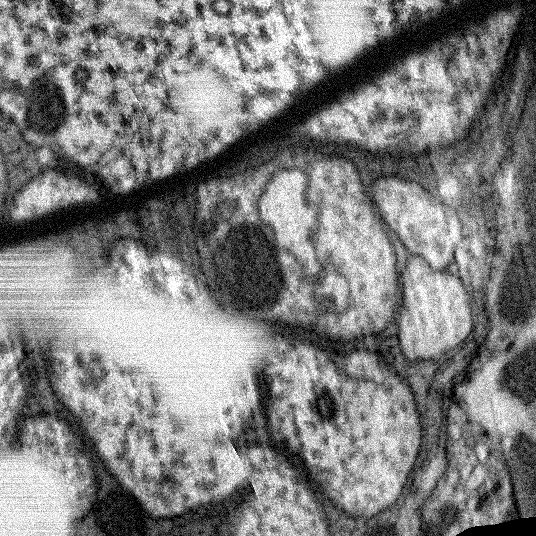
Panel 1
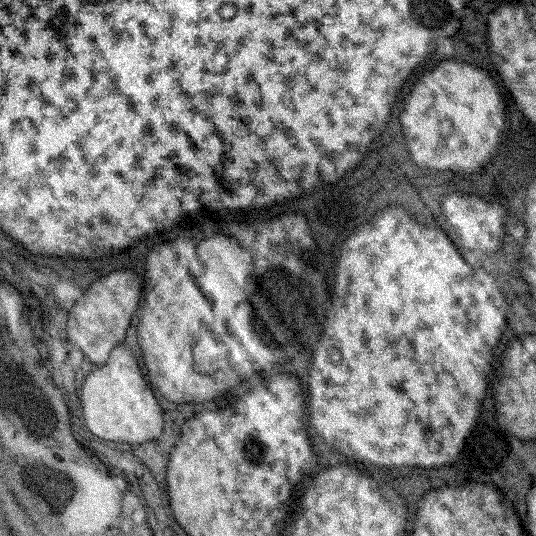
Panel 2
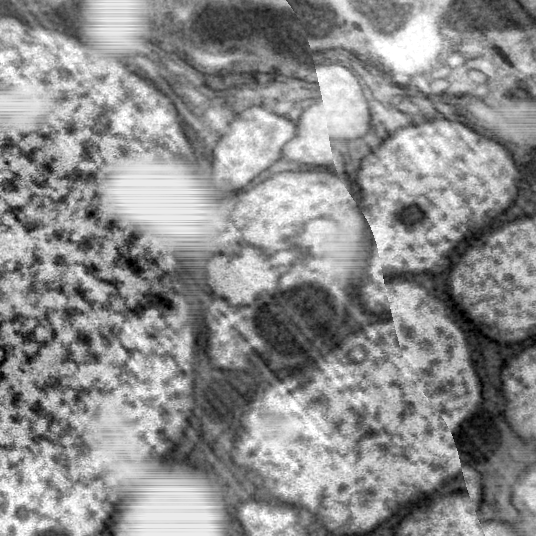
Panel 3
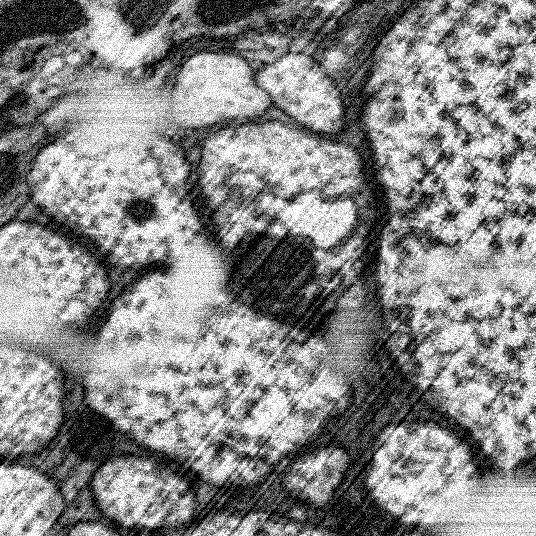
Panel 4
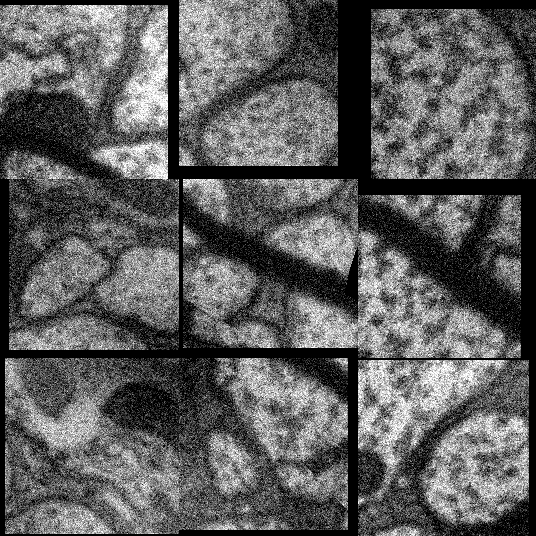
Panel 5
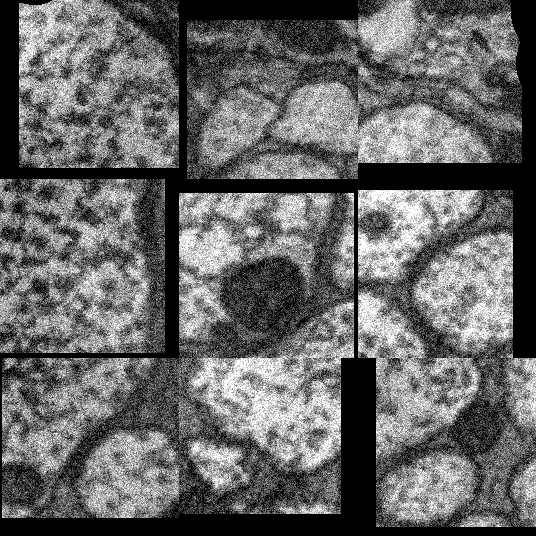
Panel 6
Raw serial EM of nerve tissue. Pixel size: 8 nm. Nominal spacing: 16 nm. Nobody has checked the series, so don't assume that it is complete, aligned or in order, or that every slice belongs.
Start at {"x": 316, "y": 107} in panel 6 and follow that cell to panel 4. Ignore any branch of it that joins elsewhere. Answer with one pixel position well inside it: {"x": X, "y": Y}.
{"x": 212, "y": 87}

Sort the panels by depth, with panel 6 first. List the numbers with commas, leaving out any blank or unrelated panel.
6, 3, 2, 1, 4, 5

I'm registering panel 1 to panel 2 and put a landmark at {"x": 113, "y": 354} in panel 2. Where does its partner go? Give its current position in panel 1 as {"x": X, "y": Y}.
{"x": 424, "y": 263}

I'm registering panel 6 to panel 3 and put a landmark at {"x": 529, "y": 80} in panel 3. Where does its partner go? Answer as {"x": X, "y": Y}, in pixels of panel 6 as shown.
{"x": 506, "y": 65}

